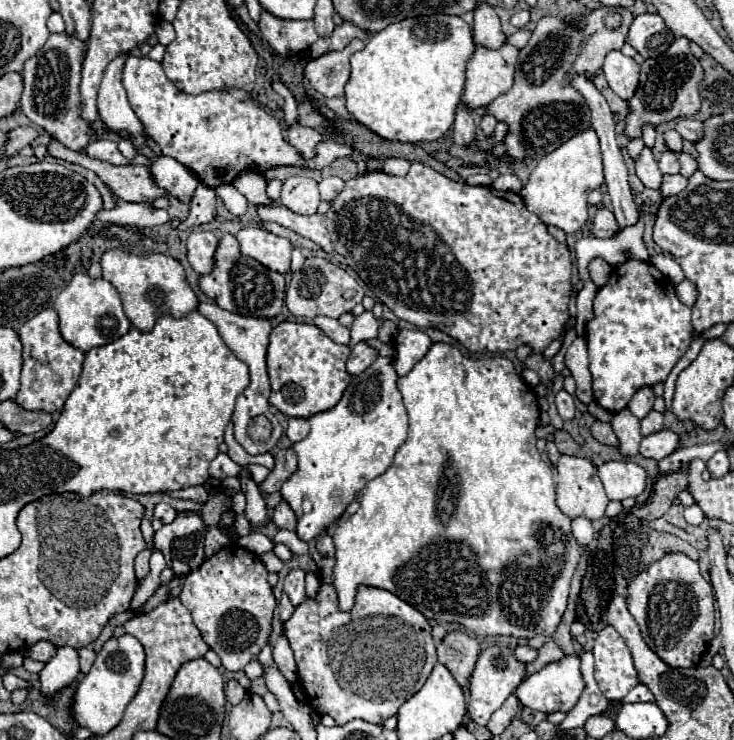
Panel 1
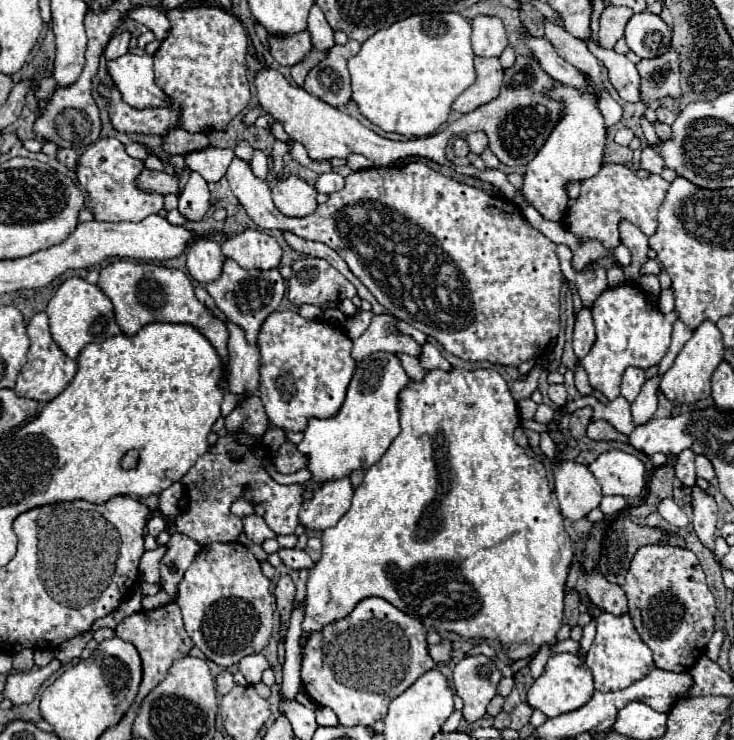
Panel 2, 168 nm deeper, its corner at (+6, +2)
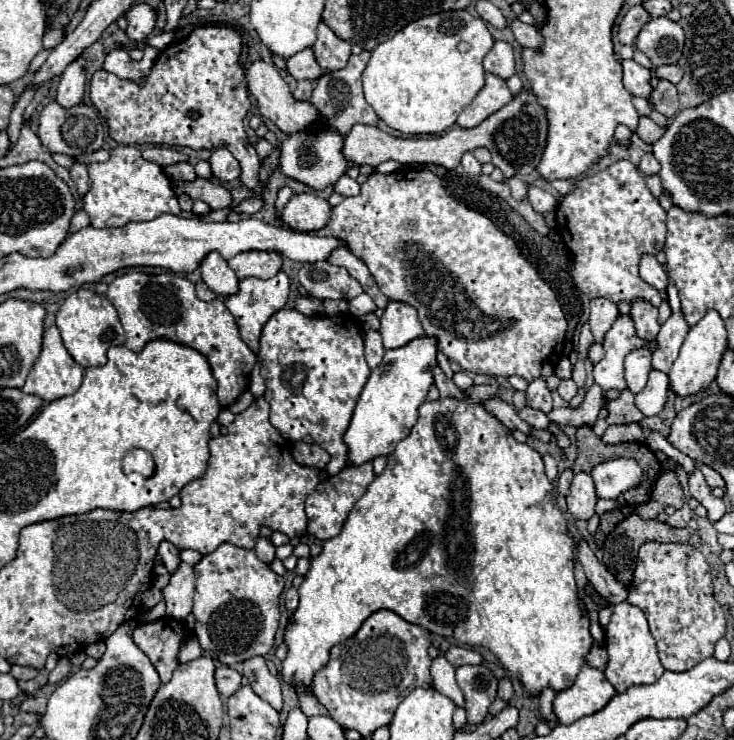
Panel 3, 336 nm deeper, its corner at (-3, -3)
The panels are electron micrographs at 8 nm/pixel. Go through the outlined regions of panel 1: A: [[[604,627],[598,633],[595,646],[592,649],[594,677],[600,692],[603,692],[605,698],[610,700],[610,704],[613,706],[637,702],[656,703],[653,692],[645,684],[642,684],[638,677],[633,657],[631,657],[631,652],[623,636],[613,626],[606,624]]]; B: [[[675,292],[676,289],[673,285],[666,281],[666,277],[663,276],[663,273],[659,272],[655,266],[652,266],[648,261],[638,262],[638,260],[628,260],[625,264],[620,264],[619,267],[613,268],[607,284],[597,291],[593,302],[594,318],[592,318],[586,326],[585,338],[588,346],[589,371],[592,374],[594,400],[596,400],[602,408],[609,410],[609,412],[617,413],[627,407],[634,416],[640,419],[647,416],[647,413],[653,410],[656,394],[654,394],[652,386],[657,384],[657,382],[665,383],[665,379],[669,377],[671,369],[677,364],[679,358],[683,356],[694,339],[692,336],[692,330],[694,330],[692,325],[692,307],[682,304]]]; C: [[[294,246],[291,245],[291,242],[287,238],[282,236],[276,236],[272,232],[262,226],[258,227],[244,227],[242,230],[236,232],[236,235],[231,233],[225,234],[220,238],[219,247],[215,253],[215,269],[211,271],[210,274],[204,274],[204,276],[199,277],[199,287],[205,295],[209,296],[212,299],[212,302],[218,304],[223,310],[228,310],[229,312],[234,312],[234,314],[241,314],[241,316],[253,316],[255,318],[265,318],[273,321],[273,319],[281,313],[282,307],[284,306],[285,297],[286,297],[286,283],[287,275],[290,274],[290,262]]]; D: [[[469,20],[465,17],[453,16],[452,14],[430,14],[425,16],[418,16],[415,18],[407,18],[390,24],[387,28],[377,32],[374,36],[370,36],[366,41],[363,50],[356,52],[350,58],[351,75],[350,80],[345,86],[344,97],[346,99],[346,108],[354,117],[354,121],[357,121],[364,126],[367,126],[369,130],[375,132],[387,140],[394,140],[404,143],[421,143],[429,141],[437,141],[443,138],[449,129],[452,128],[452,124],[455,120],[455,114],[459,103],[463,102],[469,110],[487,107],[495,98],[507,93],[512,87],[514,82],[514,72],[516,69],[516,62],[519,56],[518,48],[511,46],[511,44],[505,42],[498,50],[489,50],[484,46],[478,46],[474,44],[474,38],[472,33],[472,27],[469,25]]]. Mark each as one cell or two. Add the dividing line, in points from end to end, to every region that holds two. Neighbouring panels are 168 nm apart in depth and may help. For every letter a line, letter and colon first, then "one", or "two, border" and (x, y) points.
A: two, border (641, 683), (635, 685), (621, 699), (610, 701)
B: two, border (651, 387), (643, 385), (628, 400), (627, 406)
C: two, border (235, 235), (239, 251), (243, 255), (256, 259), (269, 269), (279, 271), (286, 276)
D: two, border (476, 45), (465, 66), (462, 101)

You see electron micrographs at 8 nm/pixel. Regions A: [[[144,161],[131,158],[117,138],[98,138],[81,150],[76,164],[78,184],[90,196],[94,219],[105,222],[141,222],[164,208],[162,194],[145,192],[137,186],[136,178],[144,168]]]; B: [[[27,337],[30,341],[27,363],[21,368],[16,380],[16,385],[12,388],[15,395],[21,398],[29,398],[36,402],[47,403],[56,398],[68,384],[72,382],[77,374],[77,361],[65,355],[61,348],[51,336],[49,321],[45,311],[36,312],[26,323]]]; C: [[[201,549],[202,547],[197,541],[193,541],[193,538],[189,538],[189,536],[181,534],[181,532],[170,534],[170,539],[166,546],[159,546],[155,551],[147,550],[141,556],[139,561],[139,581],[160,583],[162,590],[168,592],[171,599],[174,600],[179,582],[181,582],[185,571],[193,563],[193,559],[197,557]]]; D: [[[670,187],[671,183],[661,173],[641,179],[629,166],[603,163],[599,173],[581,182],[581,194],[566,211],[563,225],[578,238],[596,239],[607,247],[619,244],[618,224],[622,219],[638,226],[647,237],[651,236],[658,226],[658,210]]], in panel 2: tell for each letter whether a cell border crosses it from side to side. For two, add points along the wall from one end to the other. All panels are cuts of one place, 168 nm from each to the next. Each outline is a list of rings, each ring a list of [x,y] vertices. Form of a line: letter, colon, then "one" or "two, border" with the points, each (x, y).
A: one
B: one
C: two, border (166, 546), (159, 563), (160, 582)
D: one

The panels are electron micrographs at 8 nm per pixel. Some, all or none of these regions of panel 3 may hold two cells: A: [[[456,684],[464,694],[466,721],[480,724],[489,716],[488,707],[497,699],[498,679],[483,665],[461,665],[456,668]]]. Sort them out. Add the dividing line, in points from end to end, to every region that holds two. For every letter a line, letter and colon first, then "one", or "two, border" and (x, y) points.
A: one

